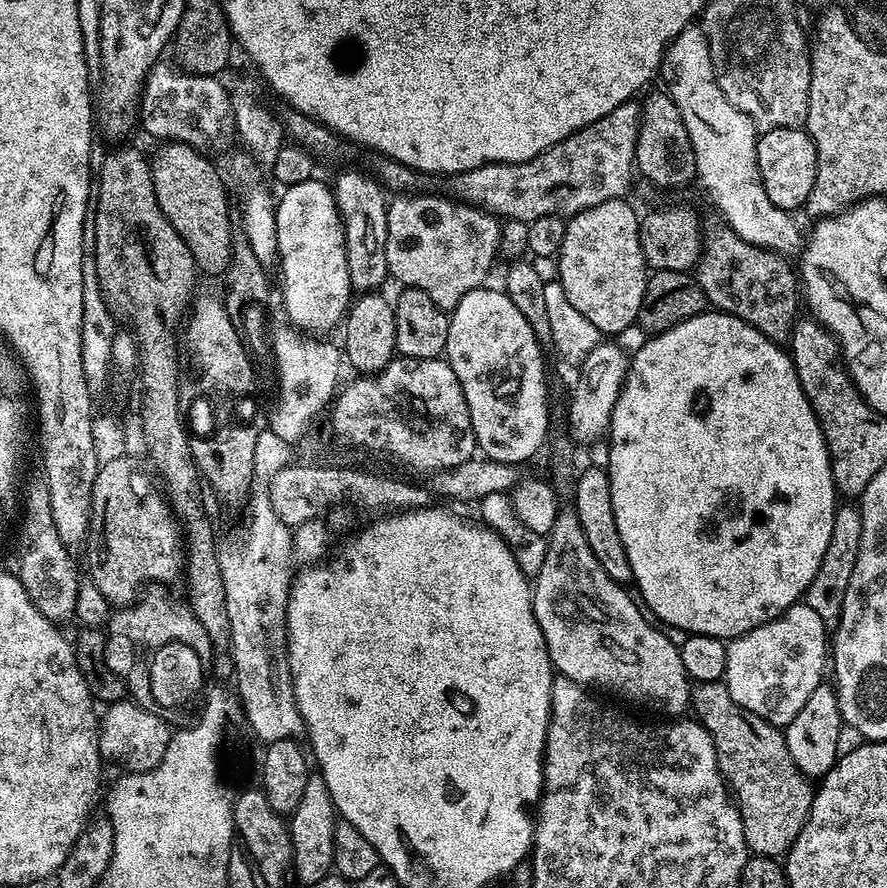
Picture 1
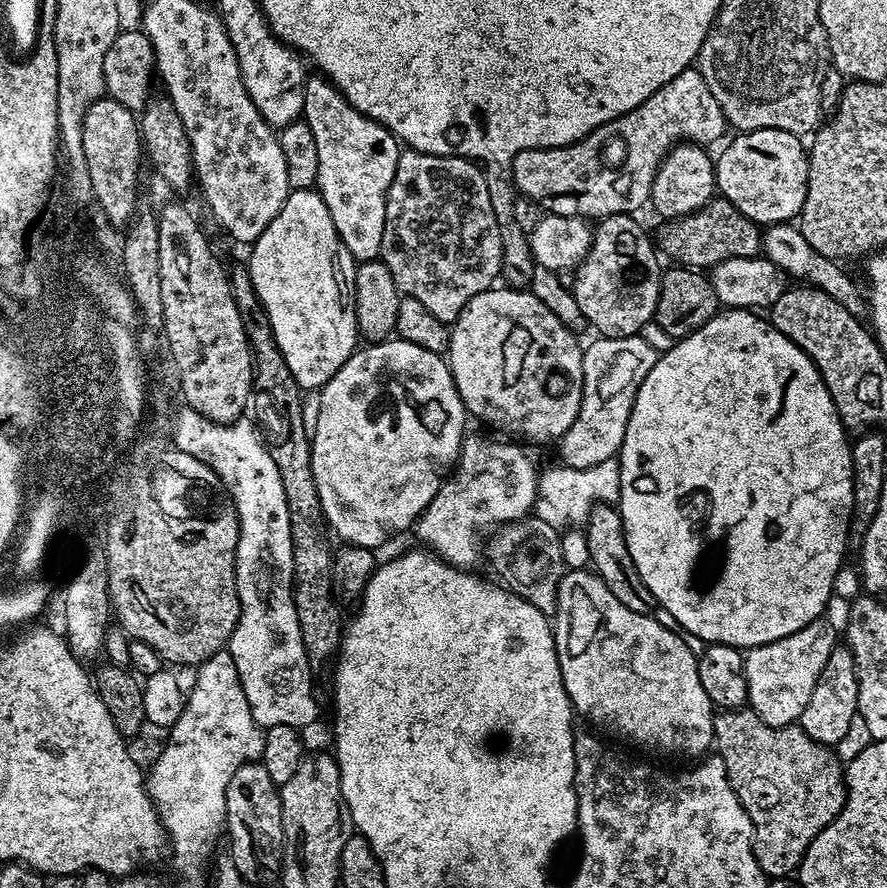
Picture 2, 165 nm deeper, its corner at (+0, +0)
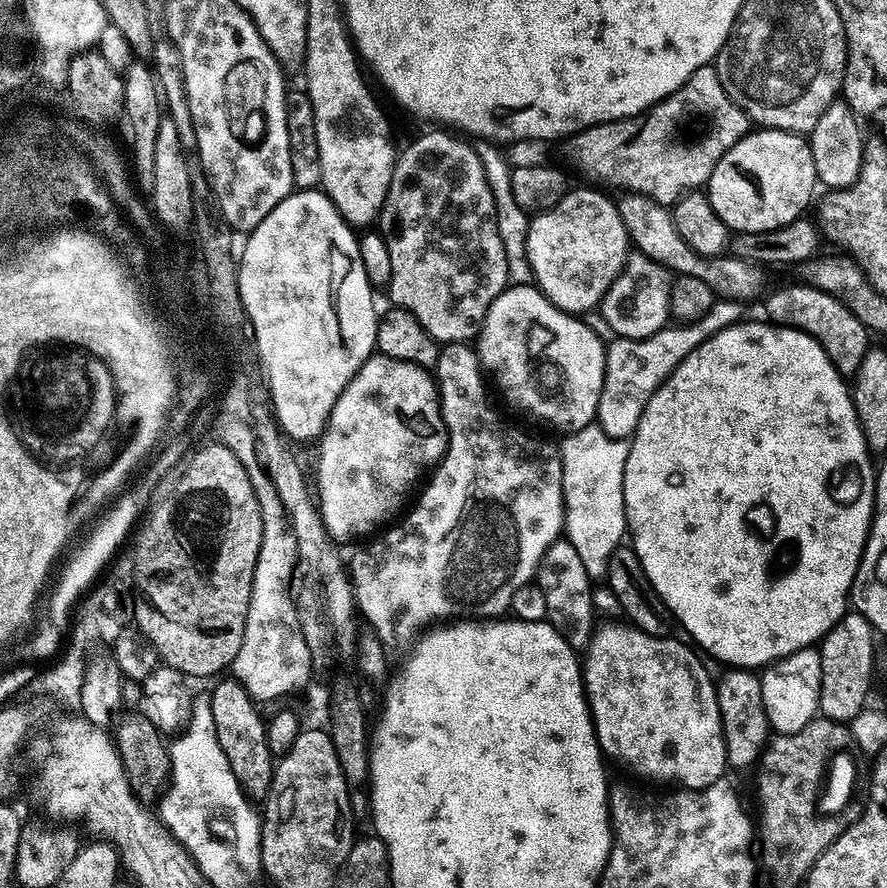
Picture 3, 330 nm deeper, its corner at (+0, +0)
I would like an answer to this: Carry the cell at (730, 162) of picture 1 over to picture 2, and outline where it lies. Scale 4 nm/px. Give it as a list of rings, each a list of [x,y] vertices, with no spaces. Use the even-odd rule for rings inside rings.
[[[788,222],[765,227],[762,232],[762,252],[766,259],[787,272],[789,277],[796,279],[797,276],[800,279],[797,281],[807,282],[811,287],[822,289],[826,294],[830,294],[830,298],[834,298],[834,302],[846,306],[846,310],[850,310],[850,314],[861,318],[869,315],[870,309],[866,303],[865,293],[862,291],[861,285],[859,288],[852,281],[851,274],[844,269],[847,267],[841,266],[835,260],[827,260],[822,254],[815,252],[810,246],[810,242],[806,242],[799,227]]]

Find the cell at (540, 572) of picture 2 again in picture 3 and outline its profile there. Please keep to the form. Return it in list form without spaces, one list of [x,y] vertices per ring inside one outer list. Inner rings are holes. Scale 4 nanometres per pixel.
[[[567,538],[558,539],[549,546],[536,568],[534,580],[537,585],[540,583],[540,592],[544,595],[548,623],[553,624],[564,635],[571,648],[577,650],[587,648],[588,640],[594,631],[594,623],[592,624],[594,609],[591,600],[594,584],[582,558],[578,558],[578,550],[574,550],[574,546]]]

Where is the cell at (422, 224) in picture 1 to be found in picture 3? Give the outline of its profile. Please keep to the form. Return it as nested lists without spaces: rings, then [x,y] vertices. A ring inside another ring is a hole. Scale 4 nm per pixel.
[[[432,131],[436,132],[428,132],[425,136],[418,137],[413,144],[406,145],[397,155],[394,174],[390,178],[390,190],[386,190],[386,202],[380,211],[378,232],[384,237],[386,248],[390,252],[391,263],[390,280],[386,287],[386,293],[392,299],[391,303],[395,307],[405,308],[410,314],[414,314],[414,318],[418,318],[418,322],[422,322],[425,330],[441,345],[462,344],[475,341],[480,334],[480,323],[486,318],[486,310],[490,310],[494,298],[498,298],[498,294],[502,294],[505,288],[509,287],[506,250],[502,246],[502,238],[498,234],[496,207],[494,198],[490,194],[490,186],[486,182],[486,170],[482,170],[482,162],[475,147],[467,139],[461,138],[451,131]]]

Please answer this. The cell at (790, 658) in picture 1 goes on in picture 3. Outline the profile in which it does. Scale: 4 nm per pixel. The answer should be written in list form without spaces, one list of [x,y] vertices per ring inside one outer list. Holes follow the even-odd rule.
[[[815,647],[803,648],[781,660],[775,660],[759,673],[762,682],[762,706],[766,706],[768,727],[785,736],[802,730],[820,711],[820,653]]]

